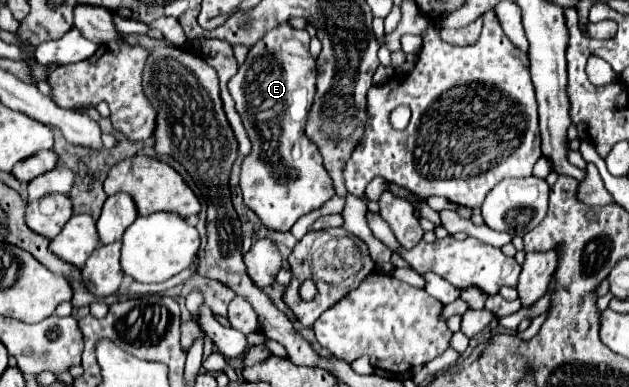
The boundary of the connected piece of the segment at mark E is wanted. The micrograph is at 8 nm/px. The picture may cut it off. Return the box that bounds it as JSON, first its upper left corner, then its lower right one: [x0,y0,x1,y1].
[228,24,334,232]

